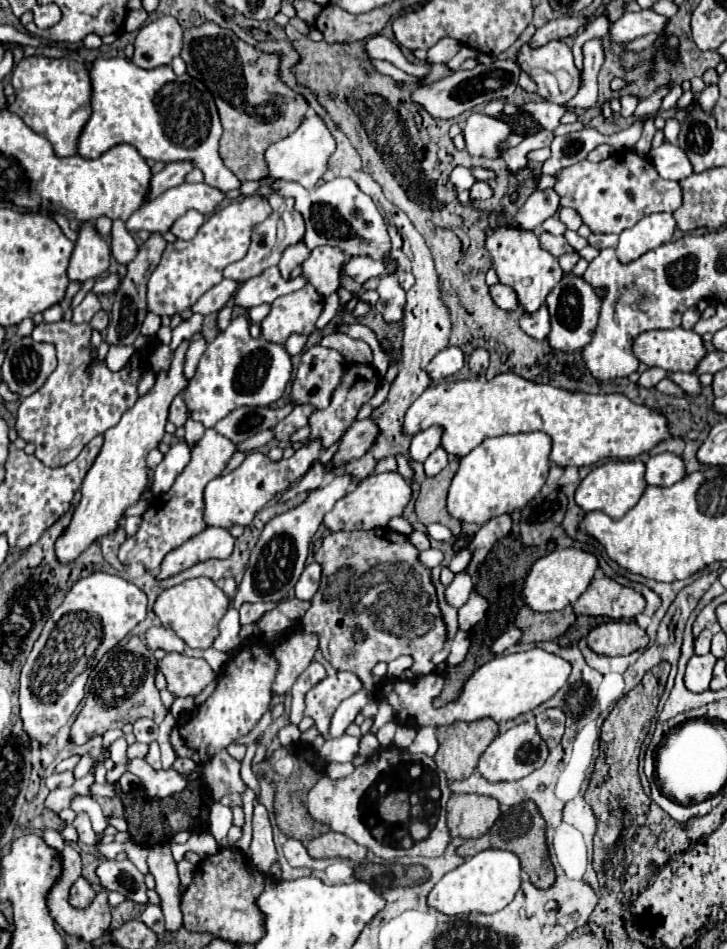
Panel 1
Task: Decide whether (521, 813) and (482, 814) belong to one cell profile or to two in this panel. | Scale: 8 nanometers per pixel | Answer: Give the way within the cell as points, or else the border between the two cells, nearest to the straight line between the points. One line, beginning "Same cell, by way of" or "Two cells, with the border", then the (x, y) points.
Two cells, with the border (464, 840), (478, 839), (480, 838), (480, 836), (483, 836), (496, 823), (496, 820), (501, 816), (502, 812)

